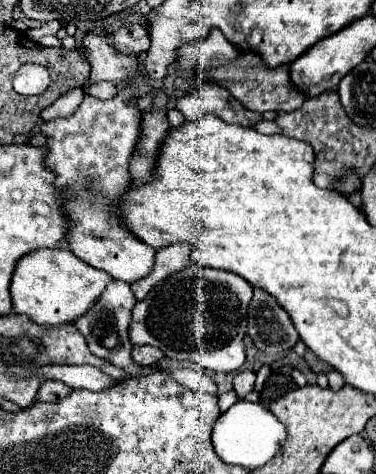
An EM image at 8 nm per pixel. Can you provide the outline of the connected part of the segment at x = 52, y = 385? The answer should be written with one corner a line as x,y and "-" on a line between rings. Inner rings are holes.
45,381
45,383
39,387
35,401
57,403
57,401
61,401
63,397
67,397
71,391
73,391
73,389
71,389
69,385
65,385
65,383
61,383
61,381

